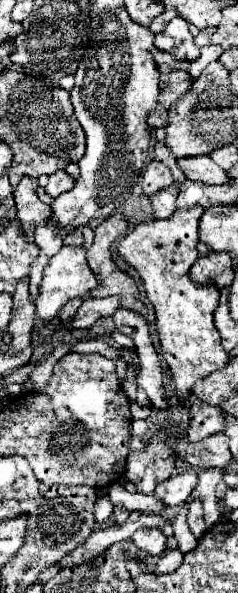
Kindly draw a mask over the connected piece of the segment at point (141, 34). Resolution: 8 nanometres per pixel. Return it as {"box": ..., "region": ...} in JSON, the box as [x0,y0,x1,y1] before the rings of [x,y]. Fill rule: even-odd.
{"box":[29,20,159,302],"region":[[[93,20],[91,22],[91,40],[89,40],[85,56],[81,58],[79,70],[75,72],[75,88],[71,90],[71,102],[75,108],[75,116],[87,136],[87,150],[85,150],[85,156],[79,160],[81,176],[77,180],[77,186],[55,198],[55,202],[51,206],[53,208],[51,224],[39,226],[35,230],[35,244],[39,246],[41,254],[31,264],[31,272],[29,272],[31,302],[35,302],[39,296],[39,282],[41,282],[43,268],[55,256],[55,252],[59,252],[63,246],[61,238],[65,234],[59,232],[59,228],[81,228],[81,224],[85,224],[85,220],[89,224],[97,226],[97,222],[101,222],[107,216],[117,214],[117,212],[125,214],[129,218],[129,222],[141,224],[141,222],[149,220],[151,202],[139,190],[141,190],[143,164],[149,156],[149,144],[151,144],[151,128],[147,126],[147,116],[153,108],[157,108],[157,98],[159,98],[157,64],[149,52],[149,48],[153,46],[153,38],[155,38],[155,34],[147,26],[139,26],[133,20]]]}

